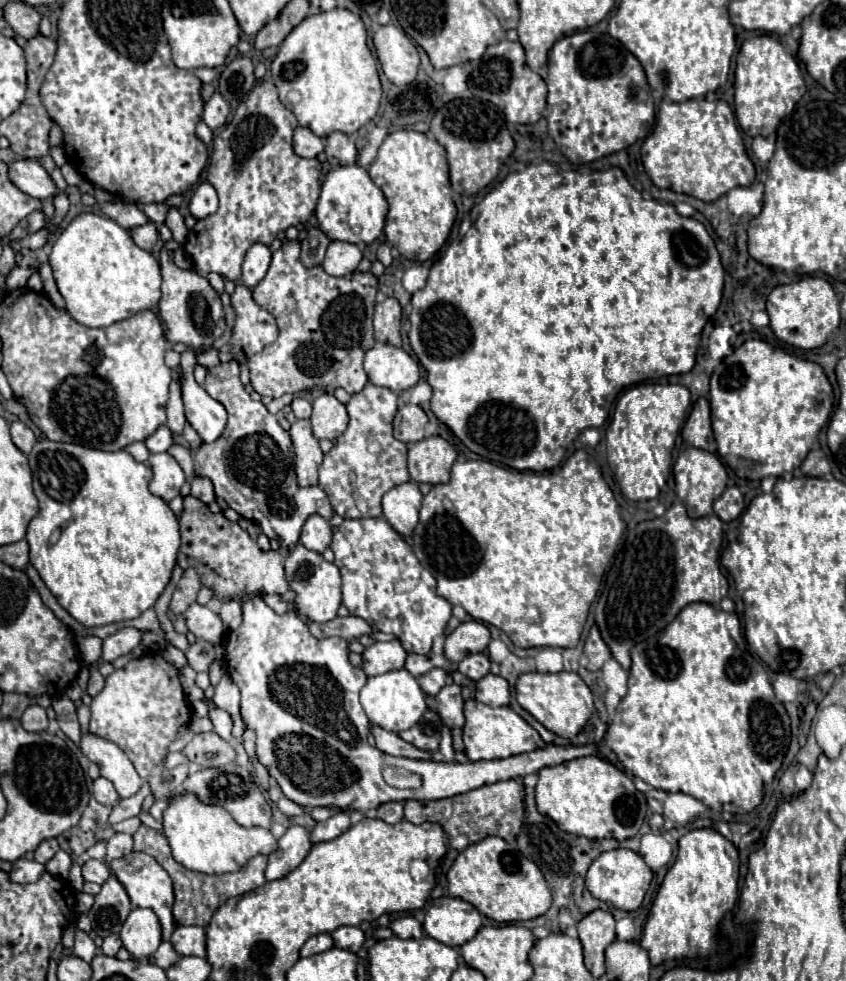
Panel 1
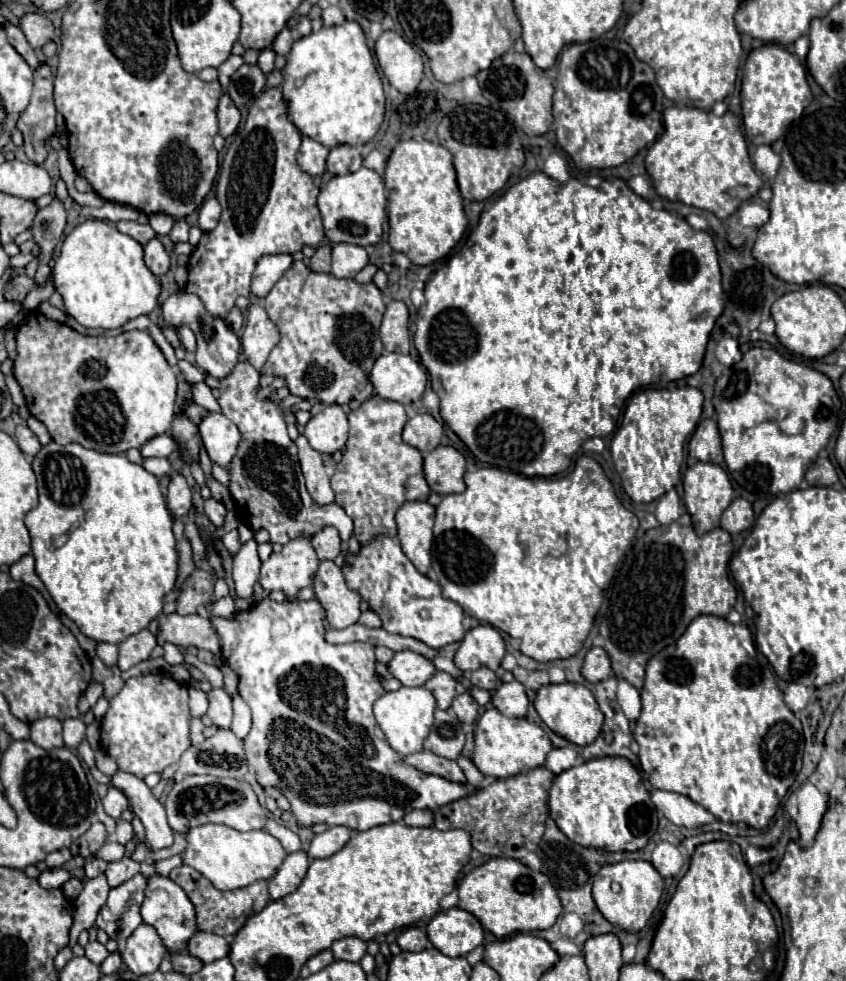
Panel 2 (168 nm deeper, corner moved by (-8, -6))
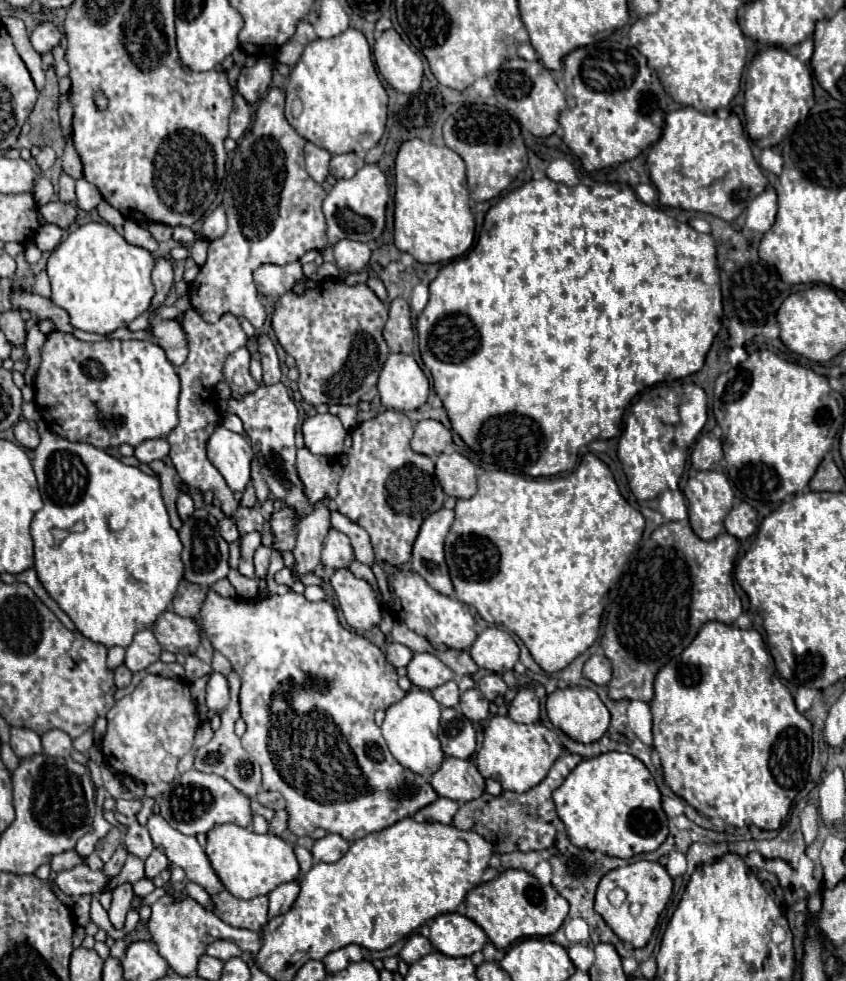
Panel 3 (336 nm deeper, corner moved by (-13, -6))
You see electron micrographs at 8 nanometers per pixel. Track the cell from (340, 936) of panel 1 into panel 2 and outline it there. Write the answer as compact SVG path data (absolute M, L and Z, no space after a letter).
M341 938L331 946L331 952L333 952L333 960L359 962L367 952L367 944L359 938Z

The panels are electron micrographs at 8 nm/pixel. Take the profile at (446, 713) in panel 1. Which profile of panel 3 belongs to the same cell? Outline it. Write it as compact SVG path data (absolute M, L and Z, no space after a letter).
M476 688L460 694L460 708L464 716L470 718L472 722L482 722L488 718L488 700Z

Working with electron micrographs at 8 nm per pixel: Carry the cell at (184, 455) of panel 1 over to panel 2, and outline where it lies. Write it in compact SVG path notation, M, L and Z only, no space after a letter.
M145 458L141 464L147 472L155 474L157 478L163 478L167 474L171 474L171 464L167 458Z

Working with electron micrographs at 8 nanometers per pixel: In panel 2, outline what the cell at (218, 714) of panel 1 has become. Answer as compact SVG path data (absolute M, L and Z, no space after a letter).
M213 688L207 692L207 700L209 700L207 716L213 720L213 724L219 728L229 728L231 718L233 718L231 696L221 688Z

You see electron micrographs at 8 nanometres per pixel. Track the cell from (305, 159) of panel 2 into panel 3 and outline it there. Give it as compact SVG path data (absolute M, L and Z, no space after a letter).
M306 142L306 170L308 174L322 184L328 176L328 162L330 162L330 154L324 148L314 146L312 142Z

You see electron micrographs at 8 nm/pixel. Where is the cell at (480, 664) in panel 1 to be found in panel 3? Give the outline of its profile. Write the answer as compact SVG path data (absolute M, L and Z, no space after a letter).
M486 674L482 680L478 680L478 688L490 702L496 696L504 696L508 690L508 686L504 684L504 680L498 674Z

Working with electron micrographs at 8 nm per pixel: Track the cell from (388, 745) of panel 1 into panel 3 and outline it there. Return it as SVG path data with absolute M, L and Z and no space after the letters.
M446 756L440 768L428 776L432 788L450 800L468 802L480 798L484 792L484 778L470 760Z

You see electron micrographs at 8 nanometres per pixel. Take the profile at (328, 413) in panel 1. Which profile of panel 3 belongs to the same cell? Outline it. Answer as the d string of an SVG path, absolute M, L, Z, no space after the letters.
M316 414L306 418L302 426L306 448L312 454L334 456L342 452L342 444L348 436L348 430L342 426L340 418L334 414Z

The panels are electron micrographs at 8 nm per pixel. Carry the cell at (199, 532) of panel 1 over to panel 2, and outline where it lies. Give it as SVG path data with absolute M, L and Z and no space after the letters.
M301 534L295 540L291 540L289 544L285 544L279 554L271 554L269 560L261 564L259 582L267 592L279 590L285 594L297 594L303 586L313 584L313 574L317 572L317 566L319 566L319 558L311 546L311 536Z

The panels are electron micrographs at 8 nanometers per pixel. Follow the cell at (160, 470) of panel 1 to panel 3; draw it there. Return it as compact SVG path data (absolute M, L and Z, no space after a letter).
M182 492L182 494L178 496L178 502L176 502L176 504L178 504L178 514L180 514L182 520L186 520L186 518L194 512L194 502L192 502L190 494L184 494L184 492Z

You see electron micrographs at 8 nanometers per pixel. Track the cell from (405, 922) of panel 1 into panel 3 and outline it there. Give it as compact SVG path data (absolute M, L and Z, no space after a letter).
M412 934L412 936L408 936L408 940L406 940L406 944L404 944L402 952L400 952L400 958L410 964L410 962L416 962L418 958L422 958L422 956L426 956L430 952L432 952L430 940L424 938L422 934Z

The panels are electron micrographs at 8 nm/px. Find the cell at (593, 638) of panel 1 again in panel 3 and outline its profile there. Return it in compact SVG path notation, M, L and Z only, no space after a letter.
M594 654L586 664L584 664L584 676L592 680L596 686L606 686L612 678L612 668L610 660L602 654Z

